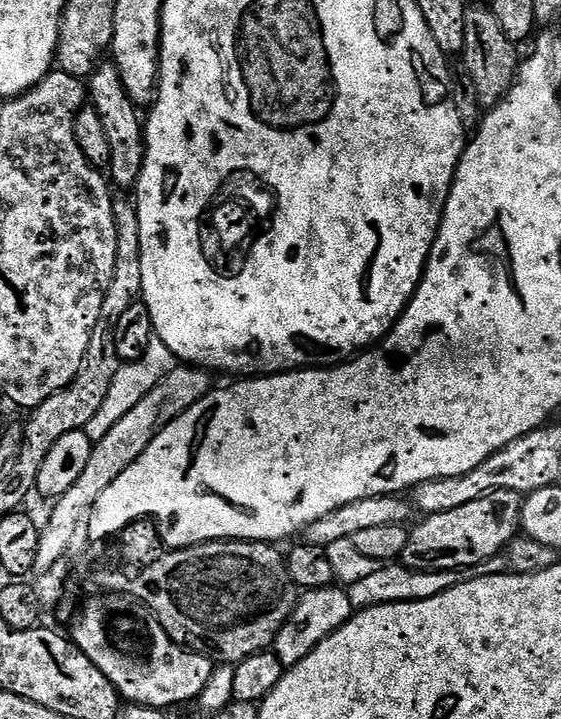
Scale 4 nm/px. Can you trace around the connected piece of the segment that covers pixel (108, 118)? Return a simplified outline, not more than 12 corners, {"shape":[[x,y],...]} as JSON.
{"shape":[[115,63],[87,81],[110,141],[115,187],[135,189],[144,165],[144,124]]}

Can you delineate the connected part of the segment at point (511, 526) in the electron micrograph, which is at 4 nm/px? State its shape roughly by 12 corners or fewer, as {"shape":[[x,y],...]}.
{"shape":[[514,490],[424,516],[399,563],[454,571],[499,556],[521,531]]}

